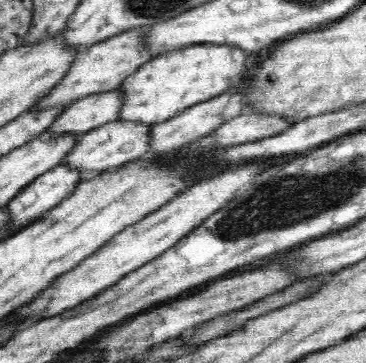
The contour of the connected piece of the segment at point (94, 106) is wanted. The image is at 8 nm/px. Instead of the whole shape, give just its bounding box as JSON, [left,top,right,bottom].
[44,88,124,137]

